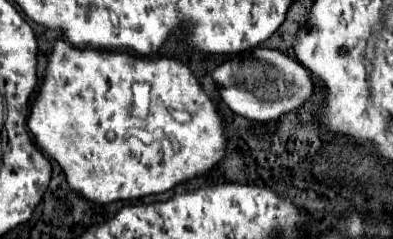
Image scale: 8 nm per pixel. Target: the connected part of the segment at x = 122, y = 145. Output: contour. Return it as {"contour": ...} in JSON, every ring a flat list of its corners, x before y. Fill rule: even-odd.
{"contour":[[64,37,56,39,48,53,44,83,32,103,28,127,38,147,58,161,70,189,98,205,166,193,180,183,208,173,224,159,224,147,228,147,224,121,188,61,174,55,160,55,158,59,138,57,128,51,80,49],[156,139,168,139,172,149,162,149,162,145,156,145]]}

